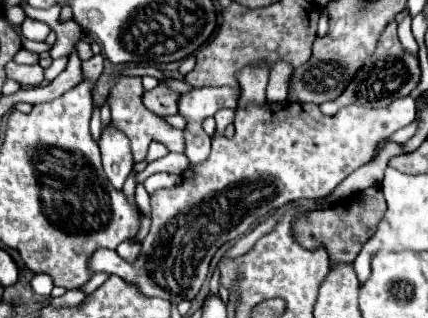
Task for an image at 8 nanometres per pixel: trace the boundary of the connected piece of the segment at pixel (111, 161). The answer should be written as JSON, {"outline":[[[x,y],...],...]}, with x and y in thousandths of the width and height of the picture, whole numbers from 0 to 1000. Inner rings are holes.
{"outline":[[[252,393],[238,412],[238,437],[234,437],[234,475],[238,475],[238,519],[243,519],[243,544],[257,563],[266,594],[285,594],[294,557],[308,538],[308,481],[304,481],[304,443],[294,425],[285,425],[285,412],[276,412],[271,399]]]}

